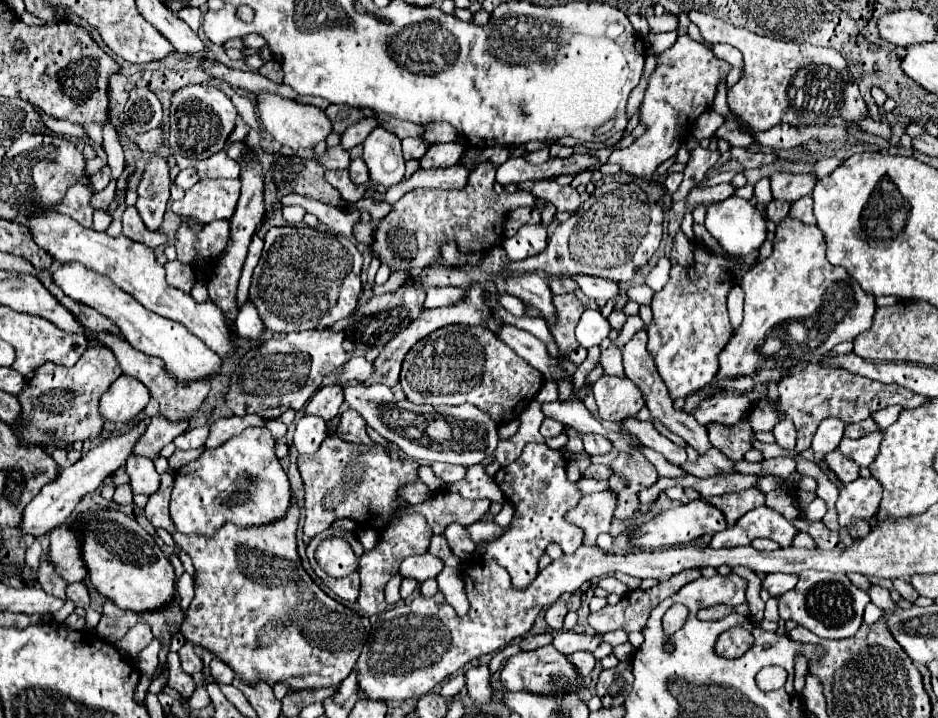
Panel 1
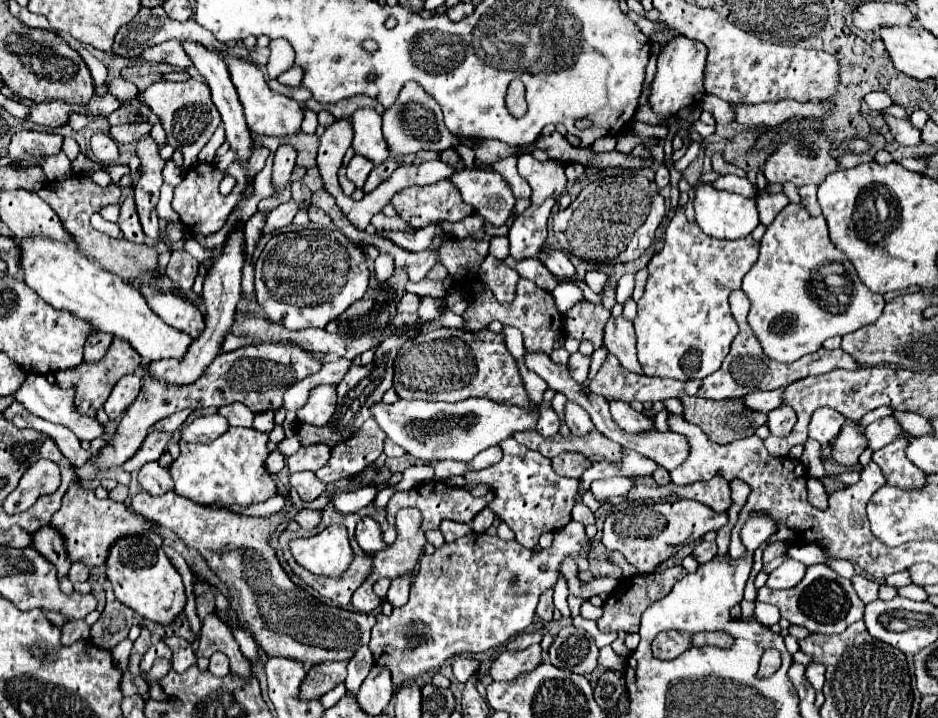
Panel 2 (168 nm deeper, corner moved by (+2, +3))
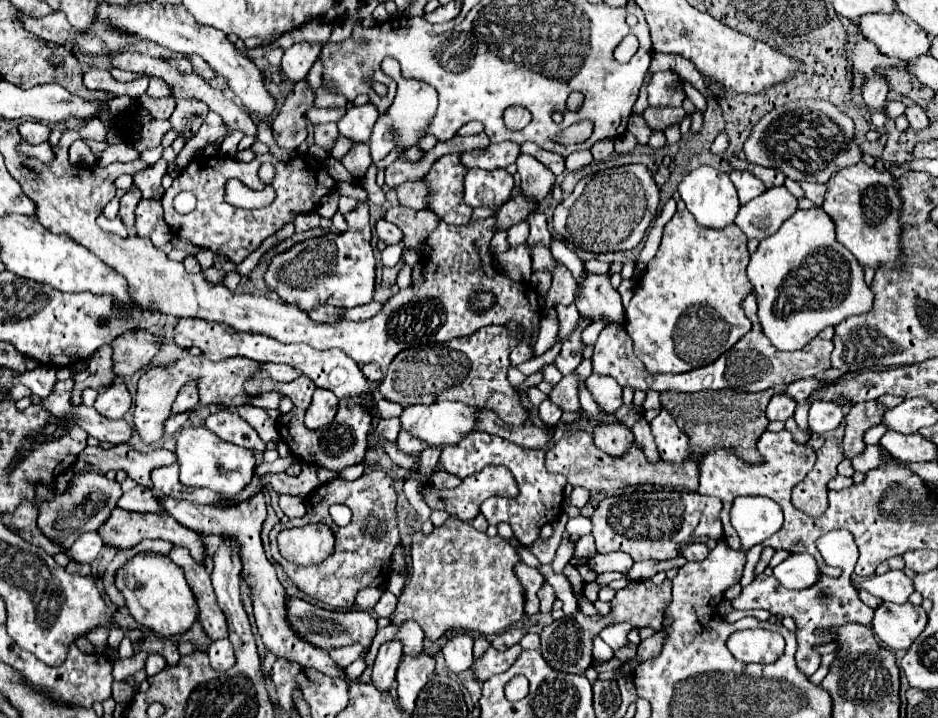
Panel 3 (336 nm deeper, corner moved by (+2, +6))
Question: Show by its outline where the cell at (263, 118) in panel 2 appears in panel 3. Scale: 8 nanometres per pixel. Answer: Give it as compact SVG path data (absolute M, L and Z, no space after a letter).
M158 2L150 4L128 4L126 8L118 8L114 4L100 4L98 6L98 20L106 22L110 28L136 34L140 38L148 38L172 52L180 54L198 54L202 56L210 68L214 68L216 74L220 74L228 88L242 100L242 108L258 122L258 120L272 120L276 114L276 98L264 88L264 74L256 68L256 64L244 56L228 38L224 32L218 32L216 28L198 24L184 6L162 6Z

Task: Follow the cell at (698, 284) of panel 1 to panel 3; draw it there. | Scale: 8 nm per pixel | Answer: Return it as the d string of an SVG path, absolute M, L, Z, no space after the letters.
M678 210L664 226L658 254L648 262L648 268L626 308L626 332L634 340L634 354L646 364L650 374L680 374L712 364L746 332L750 332L750 320L740 308L740 300L752 292L752 284L746 278L750 256L746 242L748 238L738 226L722 230L702 228L688 210Z

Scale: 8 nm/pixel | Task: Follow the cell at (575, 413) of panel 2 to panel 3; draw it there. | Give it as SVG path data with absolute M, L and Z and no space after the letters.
M570 374L570 376L564 376L556 386L554 390L550 392L550 400L562 410L562 412L580 412L580 404L578 404L578 376L576 374Z

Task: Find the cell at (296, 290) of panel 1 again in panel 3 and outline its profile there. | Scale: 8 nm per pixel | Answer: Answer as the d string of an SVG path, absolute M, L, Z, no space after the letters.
M358 206L345 216L346 232L322 234L308 238L292 248L274 254L264 274L266 288L274 292L282 302L298 306L304 312L310 308L332 304L340 308L354 308L368 304L374 292L374 254L370 246L370 208Z

